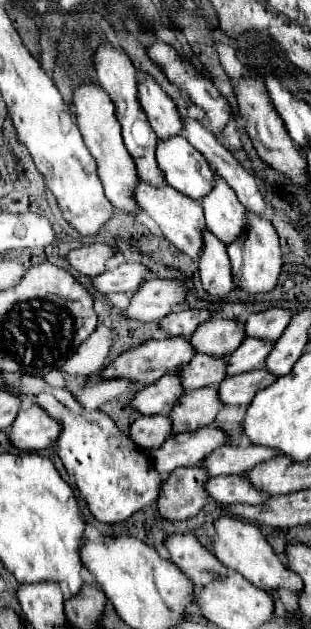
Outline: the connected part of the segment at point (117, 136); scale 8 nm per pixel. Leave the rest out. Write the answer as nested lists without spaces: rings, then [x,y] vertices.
[[[83,81],[75,87],[73,91],[73,107],[79,123],[79,131],[85,139],[85,145],[89,147],[89,153],[97,161],[99,177],[105,187],[105,197],[111,201],[113,207],[127,211],[127,213],[137,213],[137,205],[133,201],[133,189],[137,185],[137,171],[133,165],[133,159],[129,157],[123,139],[121,139],[121,125],[115,117],[115,105],[107,97],[105,89],[101,89],[95,81]]]

